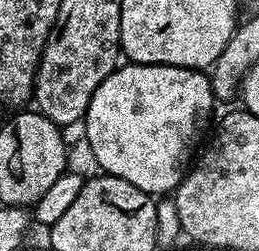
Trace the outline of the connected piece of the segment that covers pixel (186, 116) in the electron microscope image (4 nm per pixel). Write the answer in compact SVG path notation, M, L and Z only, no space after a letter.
M119 65L104 80L104 84L92 92L92 100L86 109L84 127L86 126L86 142L90 145L90 154L98 161L99 171L120 180L128 180L128 184L136 184L136 188L145 194L169 195L177 190L186 177L188 163L195 157L194 145L210 126L214 105L214 89L203 71L190 70L186 66Z

